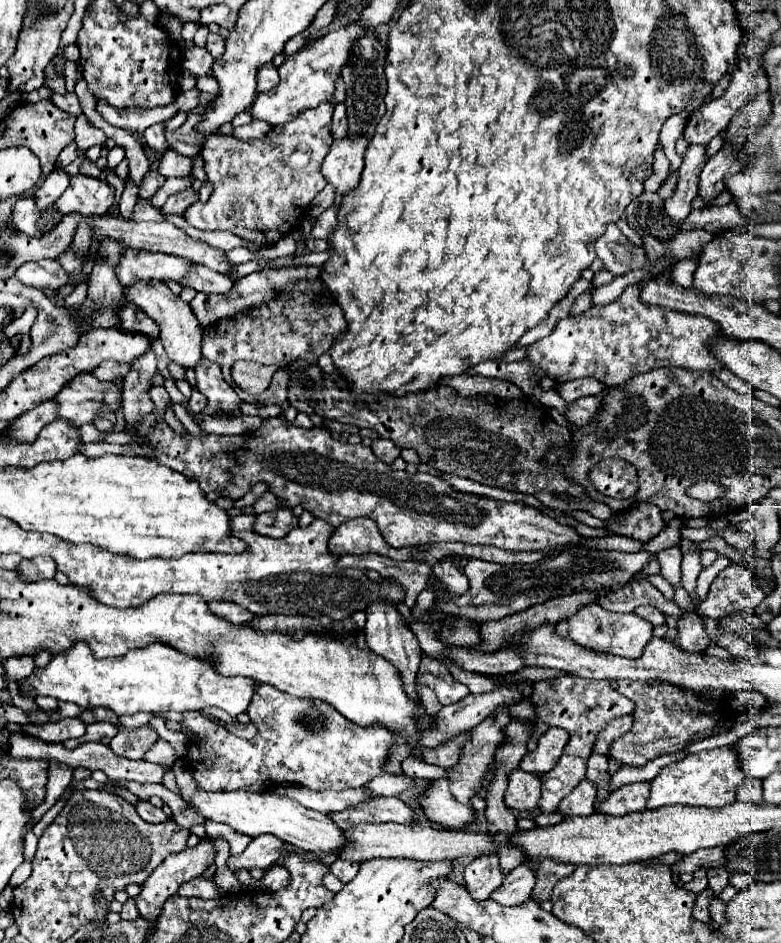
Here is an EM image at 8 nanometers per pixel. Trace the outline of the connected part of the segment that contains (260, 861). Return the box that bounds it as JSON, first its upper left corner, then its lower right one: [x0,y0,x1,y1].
[227,834,283,872]

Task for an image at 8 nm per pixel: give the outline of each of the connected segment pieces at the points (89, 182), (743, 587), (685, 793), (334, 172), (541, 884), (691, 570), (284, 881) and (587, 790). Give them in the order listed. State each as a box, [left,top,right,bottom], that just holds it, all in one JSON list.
[[53,174,113,216],[695,564,765,618],[645,746,745,810],[323,138,367,196],[533,858,575,902],[681,551,703,604],[261,866,289,890],[559,778,597,818]]

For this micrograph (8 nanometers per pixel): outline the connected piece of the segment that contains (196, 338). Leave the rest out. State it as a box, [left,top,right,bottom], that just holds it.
[123,280,203,368]

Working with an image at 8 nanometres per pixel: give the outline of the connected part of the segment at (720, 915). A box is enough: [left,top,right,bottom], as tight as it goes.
[711,896,727,926]

